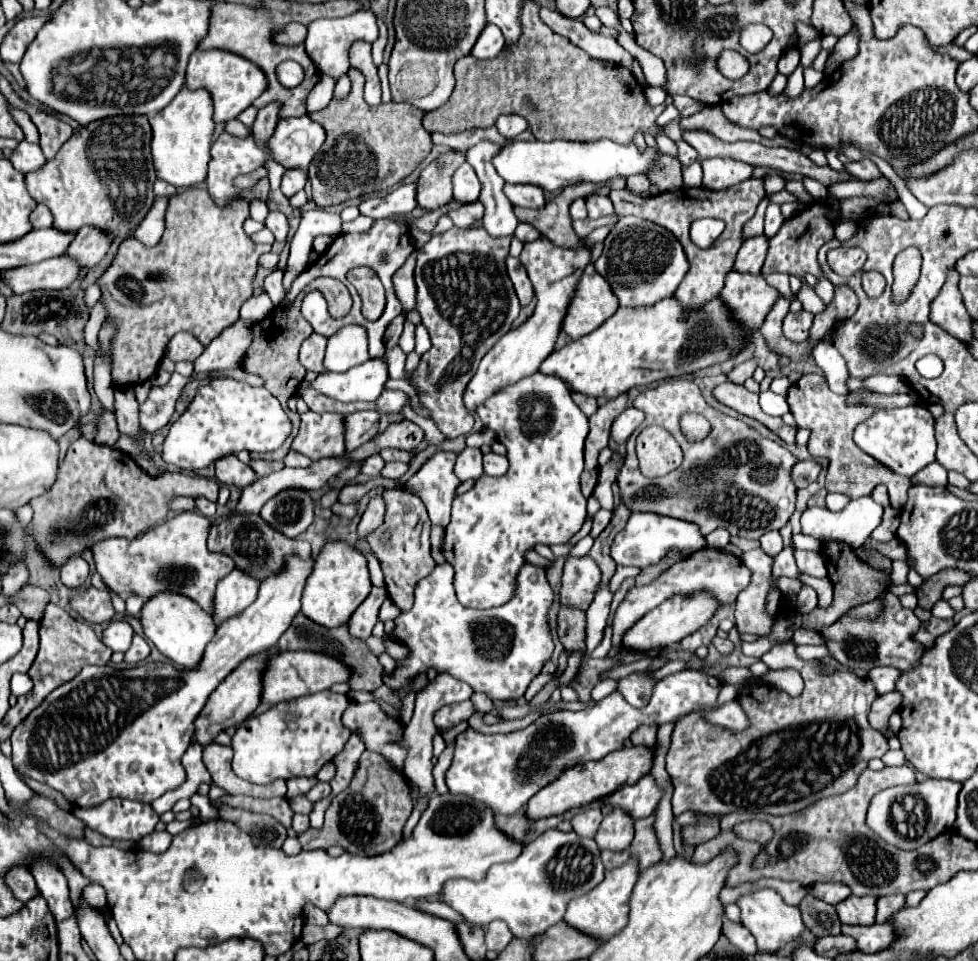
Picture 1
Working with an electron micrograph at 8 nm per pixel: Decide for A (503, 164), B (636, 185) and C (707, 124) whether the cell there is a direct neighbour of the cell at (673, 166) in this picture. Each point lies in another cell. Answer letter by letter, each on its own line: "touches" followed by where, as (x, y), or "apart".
A: touches (652, 163)
B: touches (648, 178)
C: apart

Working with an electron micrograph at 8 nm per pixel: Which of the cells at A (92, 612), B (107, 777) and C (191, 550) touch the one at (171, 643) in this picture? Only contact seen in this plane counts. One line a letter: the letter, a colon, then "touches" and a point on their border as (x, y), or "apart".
A: apart
B: touches (199, 660)
C: touches (183, 595)

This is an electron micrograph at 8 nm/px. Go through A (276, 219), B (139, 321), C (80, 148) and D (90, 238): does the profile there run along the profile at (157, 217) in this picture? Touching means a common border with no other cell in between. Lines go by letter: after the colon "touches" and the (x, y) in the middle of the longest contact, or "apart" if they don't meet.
A: apart
B: touches (163, 232)
C: touches (145, 216)
D: apart

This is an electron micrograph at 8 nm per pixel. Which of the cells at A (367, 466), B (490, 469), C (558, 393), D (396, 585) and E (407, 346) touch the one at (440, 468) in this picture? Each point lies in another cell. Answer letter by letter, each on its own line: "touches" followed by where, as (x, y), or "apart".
A: apart
B: apart
C: touches (450, 511)
D: touches (422, 502)
E: apart

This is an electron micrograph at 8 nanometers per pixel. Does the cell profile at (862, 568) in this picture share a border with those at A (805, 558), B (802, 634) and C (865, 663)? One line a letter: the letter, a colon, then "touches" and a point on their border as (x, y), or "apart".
A: touches (824, 563)
B: touches (810, 628)
C: touches (833, 622)

